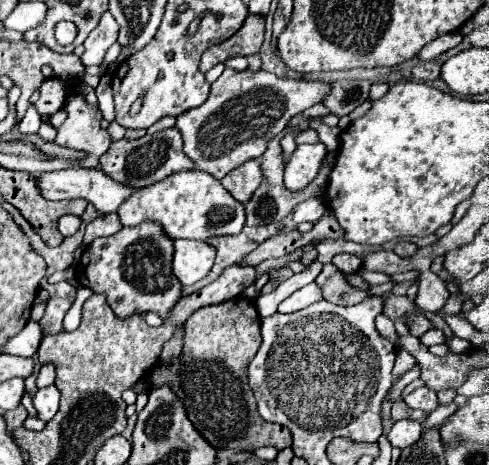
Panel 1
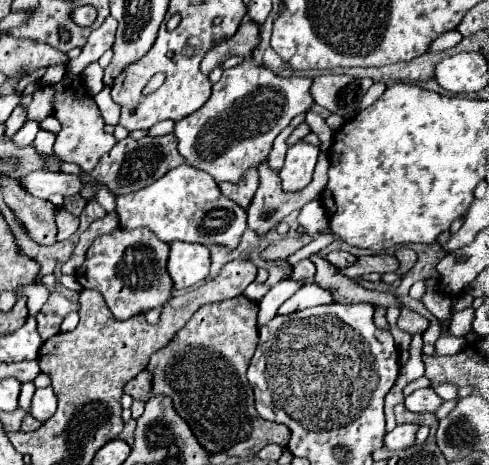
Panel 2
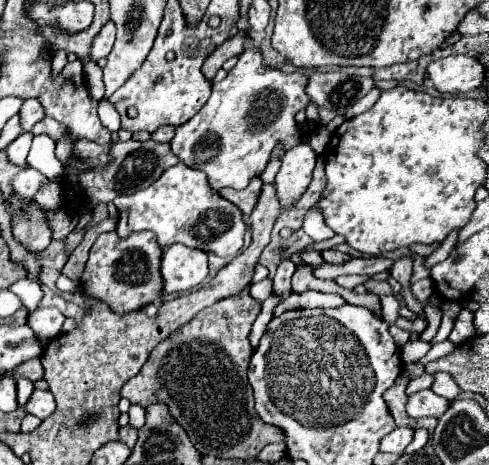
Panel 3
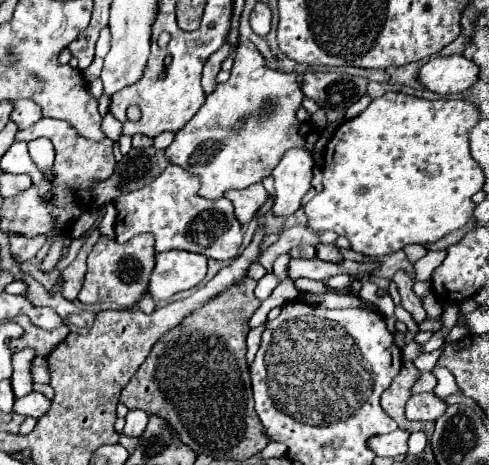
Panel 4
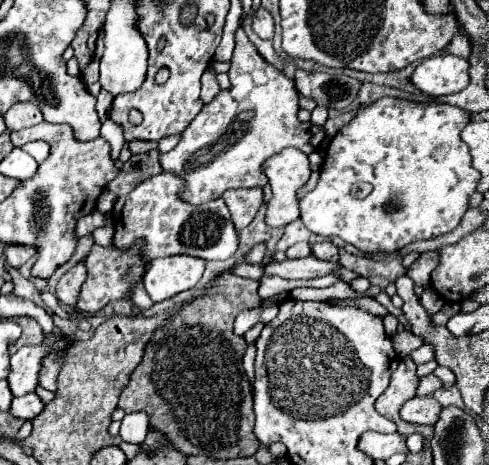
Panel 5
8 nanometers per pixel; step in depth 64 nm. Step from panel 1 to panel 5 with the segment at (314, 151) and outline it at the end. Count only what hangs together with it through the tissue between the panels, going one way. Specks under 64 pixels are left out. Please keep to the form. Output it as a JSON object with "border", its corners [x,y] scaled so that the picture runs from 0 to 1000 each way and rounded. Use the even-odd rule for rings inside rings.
{"border":[[[585,318],[573,331],[556,335],[544,353],[540,353],[540,370],[548,378],[548,391],[556,400],[556,426],[548,430],[548,452],[544,452],[544,477],[552,486],[585,486],[593,477],[601,477],[613,465],[613,447],[609,447],[609,409],[630,391],[634,383],[634,344],[622,327],[605,323],[605,318]]]}

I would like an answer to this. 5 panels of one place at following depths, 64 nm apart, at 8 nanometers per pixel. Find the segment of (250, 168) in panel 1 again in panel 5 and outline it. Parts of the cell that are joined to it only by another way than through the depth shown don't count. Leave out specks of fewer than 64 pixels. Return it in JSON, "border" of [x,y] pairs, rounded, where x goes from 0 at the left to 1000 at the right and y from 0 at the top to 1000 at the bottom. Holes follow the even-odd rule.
{"border":[[[499,404],[499,409],[466,409],[454,422],[470,447],[474,460],[474,477],[483,486],[483,495],[491,499],[495,490],[503,490],[515,469],[524,465],[524,456],[532,452],[532,443],[540,439],[540,413],[536,404]]]}

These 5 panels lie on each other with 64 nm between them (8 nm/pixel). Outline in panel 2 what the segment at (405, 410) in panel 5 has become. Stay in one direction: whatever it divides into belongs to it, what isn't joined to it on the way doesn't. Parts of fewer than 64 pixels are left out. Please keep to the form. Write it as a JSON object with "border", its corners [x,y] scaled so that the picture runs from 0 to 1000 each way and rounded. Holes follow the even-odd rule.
{"border":[[[863,834],[847,839],[838,852],[830,852],[830,877],[843,886],[892,886],[896,873],[904,869],[900,852],[883,834]]]}

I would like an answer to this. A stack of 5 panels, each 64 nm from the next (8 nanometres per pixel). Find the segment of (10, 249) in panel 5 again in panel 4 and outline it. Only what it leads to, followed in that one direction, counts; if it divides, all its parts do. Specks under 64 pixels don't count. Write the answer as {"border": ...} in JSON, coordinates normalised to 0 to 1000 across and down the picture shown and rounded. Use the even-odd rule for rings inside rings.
{"border":[[[20,508],[20,529],[29,551],[37,555],[37,563],[53,563],[61,555],[74,551],[74,542],[94,525],[90,508],[70,508],[65,516],[57,516],[57,508]]]}

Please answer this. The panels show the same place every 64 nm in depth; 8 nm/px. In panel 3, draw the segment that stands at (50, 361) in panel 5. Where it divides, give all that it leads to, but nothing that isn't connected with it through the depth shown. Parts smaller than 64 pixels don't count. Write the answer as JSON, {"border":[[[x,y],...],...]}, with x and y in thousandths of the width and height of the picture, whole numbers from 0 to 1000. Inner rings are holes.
{"border":[[[65,770],[61,778],[45,778],[41,787],[33,787],[25,800],[16,800],[16,804],[8,804],[8,809],[25,809],[25,813],[33,813],[33,809],[53,809],[57,817],[74,822],[74,817],[82,817],[82,813],[90,809],[90,796],[86,796],[86,787],[82,787],[82,770]]]}

